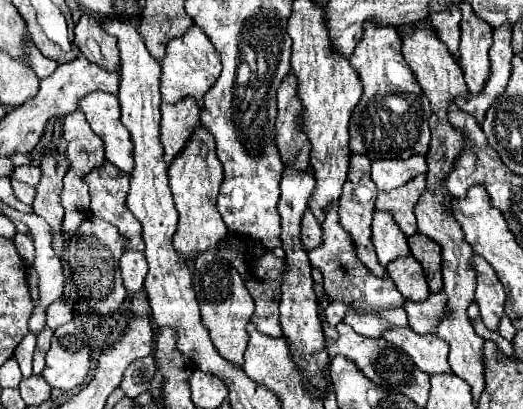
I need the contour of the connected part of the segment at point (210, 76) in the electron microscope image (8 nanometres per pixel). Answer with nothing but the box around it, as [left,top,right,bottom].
[160,26,222,106]

